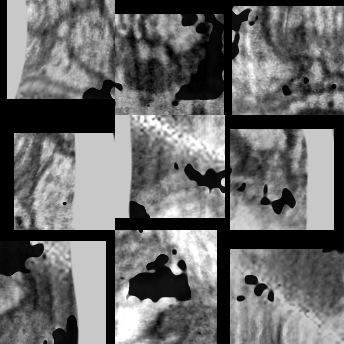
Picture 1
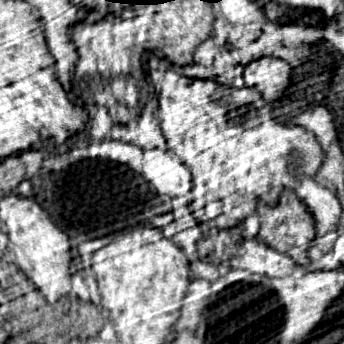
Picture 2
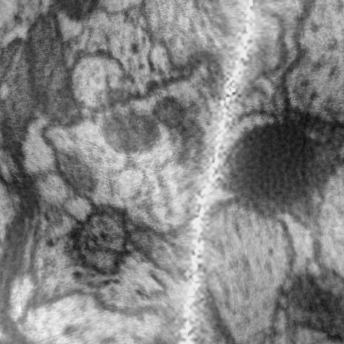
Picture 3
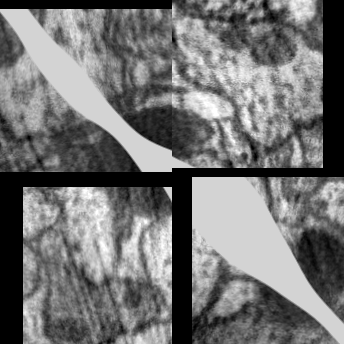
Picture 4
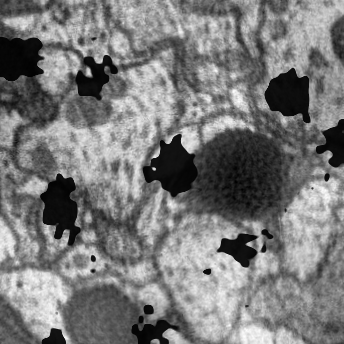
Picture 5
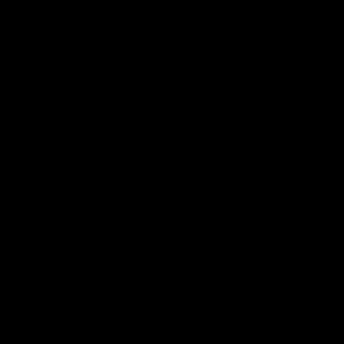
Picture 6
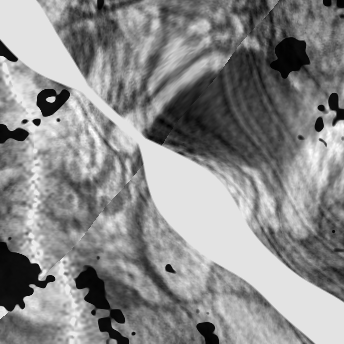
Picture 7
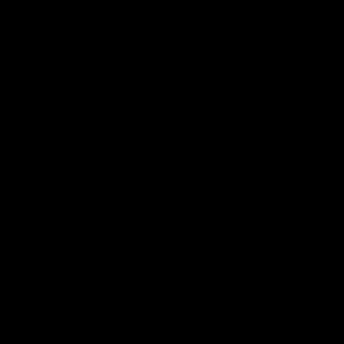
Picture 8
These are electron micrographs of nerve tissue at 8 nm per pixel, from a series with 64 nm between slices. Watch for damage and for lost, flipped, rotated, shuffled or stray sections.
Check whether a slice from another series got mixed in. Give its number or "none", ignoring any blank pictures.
none

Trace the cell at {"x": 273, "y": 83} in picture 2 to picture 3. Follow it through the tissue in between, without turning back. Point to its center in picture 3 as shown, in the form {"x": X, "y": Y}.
{"x": 95, "y": 71}

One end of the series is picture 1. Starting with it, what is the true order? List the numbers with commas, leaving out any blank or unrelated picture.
1, 2, 5, 4, 7, 3

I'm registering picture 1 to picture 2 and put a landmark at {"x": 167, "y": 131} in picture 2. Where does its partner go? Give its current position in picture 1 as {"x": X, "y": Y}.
{"x": 33, "y": 213}

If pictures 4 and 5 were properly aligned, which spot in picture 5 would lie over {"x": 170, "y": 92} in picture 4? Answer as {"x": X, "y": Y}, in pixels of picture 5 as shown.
{"x": 222, "y": 115}

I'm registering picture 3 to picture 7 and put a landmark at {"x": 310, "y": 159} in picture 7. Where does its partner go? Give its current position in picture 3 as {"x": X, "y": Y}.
{"x": 336, "y": 188}

